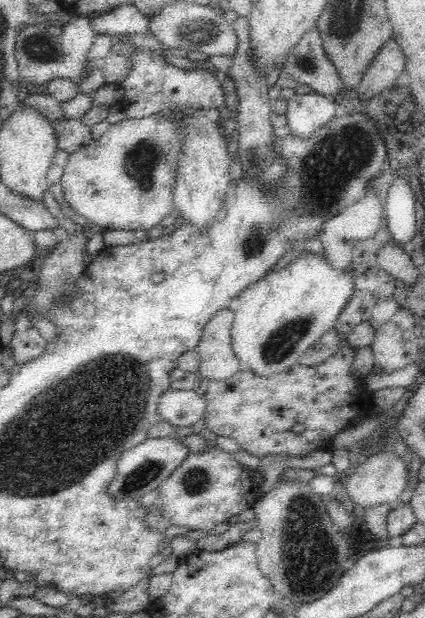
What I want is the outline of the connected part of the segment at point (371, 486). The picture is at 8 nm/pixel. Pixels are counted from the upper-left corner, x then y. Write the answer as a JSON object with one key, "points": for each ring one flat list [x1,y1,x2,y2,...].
{"points":[[377,452,365,463,352,467,343,477,343,486,353,506,361,507,363,510,371,507,397,504,399,497,405,488,405,476,407,476,407,464,401,457,386,452]]}

